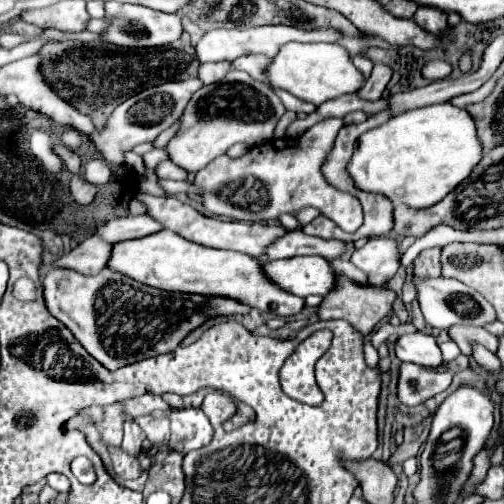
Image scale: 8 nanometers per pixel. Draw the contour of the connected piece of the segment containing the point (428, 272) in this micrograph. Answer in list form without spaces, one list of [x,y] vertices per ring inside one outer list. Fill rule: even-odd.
[[[441,248],[423,250],[413,260],[413,272],[417,276],[439,276],[441,274]]]

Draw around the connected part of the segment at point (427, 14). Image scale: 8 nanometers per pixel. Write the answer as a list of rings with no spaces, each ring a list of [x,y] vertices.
[[[419,8],[413,16],[415,24],[419,24],[425,32],[439,36],[447,28],[447,14],[445,12],[433,12],[433,8]]]

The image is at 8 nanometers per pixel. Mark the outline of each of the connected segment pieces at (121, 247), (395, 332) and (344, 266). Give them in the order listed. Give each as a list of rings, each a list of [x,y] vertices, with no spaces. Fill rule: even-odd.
[[[159,230],[145,238],[117,242],[111,248],[107,268],[127,274],[133,280],[169,292],[197,292],[205,296],[221,296],[239,300],[252,308],[265,310],[279,318],[295,316],[305,306],[303,298],[289,292],[281,292],[275,284],[267,282],[261,264],[253,256],[245,256],[233,250],[215,250],[175,236],[175,232]]]
[[[409,322],[398,326],[393,326],[390,323],[387,323],[372,334],[371,342],[373,346],[378,349],[379,346],[388,339],[388,337],[399,337],[401,335],[413,333],[416,331],[417,329],[415,326]]]
[[[341,258],[328,260],[330,266],[337,272],[345,274],[347,278],[351,278],[353,282],[359,282],[359,284],[367,284],[365,282],[365,274],[361,274],[350,261],[343,260]]]

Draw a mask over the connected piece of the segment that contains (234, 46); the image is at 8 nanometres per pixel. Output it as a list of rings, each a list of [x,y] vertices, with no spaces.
[[[257,26],[257,28],[247,28],[247,30],[211,30],[207,32],[197,44],[195,44],[195,54],[199,58],[199,62],[221,62],[221,60],[235,60],[239,56],[247,56],[247,54],[265,54],[269,58],[275,56],[277,48],[285,42],[337,42],[341,38],[341,34],[337,30],[299,30],[293,26]]]

